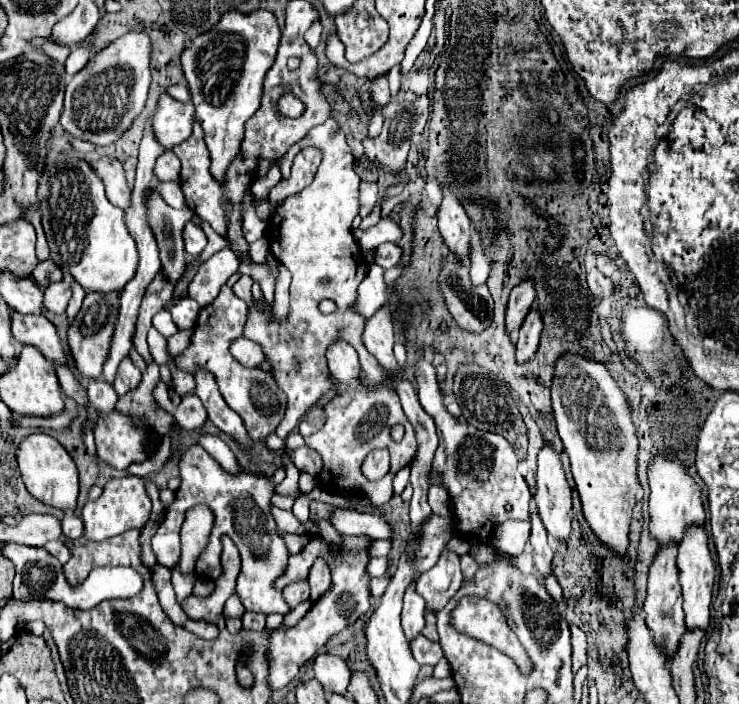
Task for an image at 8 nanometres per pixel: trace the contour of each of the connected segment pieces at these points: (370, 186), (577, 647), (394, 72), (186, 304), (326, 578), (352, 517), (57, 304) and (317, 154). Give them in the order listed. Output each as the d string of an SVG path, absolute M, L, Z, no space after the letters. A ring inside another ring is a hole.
M362 181L360 183L360 195L358 195L358 205L360 205L360 217L366 217L374 203L378 201L378 187L376 183L370 183L370 181Z
M570 625L570 631L572 631L572 671L576 673L582 665L586 665L586 635L576 625Z
M394 66L387 74L386 77L389 82L391 96L395 96L401 87L401 74L400 66Z
M184 297L180 299L172 309L172 319L174 323L180 327L180 329L192 329L196 325L196 319L198 319L198 311L200 311L200 305L190 299L190 297Z
M316 559L314 567L310 569L310 587L312 587L312 595L324 595L331 585L331 572L326 565L324 559Z
M336 509L330 517L330 523L342 535L370 535L374 539L392 541L392 525L380 515L366 515L350 509ZM344 513L346 513L346 525L344 525Z
M60 281L60 283L52 283L50 287L44 289L44 307L52 313L64 313L70 301L70 287L68 283Z
M307 147L300 151L294 159L292 165L292 175L290 179L278 183L270 191L270 203L276 207L282 199L300 193L304 187L308 187L316 175L316 169L322 161L322 151L315 147Z

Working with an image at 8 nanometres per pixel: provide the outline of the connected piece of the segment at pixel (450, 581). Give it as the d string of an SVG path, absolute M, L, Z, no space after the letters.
M442 551L442 559L426 573L420 575L416 591L424 597L428 611L440 611L456 595L462 585L460 557L452 551Z

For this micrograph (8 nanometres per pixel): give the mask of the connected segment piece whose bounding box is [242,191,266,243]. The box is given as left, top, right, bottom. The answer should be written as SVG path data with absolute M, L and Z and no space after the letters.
M250 191L246 193L246 197L244 197L244 203L242 203L244 207L246 207L246 213L244 213L244 221L242 221L242 225L244 225L244 239L248 241L248 243L254 243L256 239L260 239L260 237L266 237L266 221L262 221L262 219L258 219L256 217L256 213L254 213L254 209L250 207Z

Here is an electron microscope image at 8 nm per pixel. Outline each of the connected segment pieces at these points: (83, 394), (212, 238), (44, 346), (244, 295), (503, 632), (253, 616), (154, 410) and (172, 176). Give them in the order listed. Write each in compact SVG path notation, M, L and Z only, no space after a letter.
M57 365L55 366L55 371L60 387L65 395L87 408L87 391L85 387L76 380L70 369L66 366Z
M202 221L202 229L204 229L204 233L206 233L206 237L208 237L208 247L202 251L202 255L200 255L200 259L202 261L206 261L210 255L214 255L216 251L220 251L220 249L224 249L226 245L228 245L228 241L224 239L224 237L220 237L206 221Z
M12 311L10 319L12 337L22 345L34 345L46 359L54 363L66 363L60 339L56 335L56 327L44 315L22 315Z
M242 275L240 279L233 285L232 289L236 296L240 297L246 303L251 303L253 299L252 285L254 280L248 275Z
M464 597L458 603L458 607L454 609L454 613L452 613L452 625L458 631L462 631L462 633L466 633L466 635L470 635L474 639L480 639L480 641L496 647L504 655L508 655L516 663L516 667L520 669L522 675L530 675L532 673L532 667L534 667L532 659L526 655L526 651L522 649L518 637L512 633L512 629L508 625L506 617L502 615L502 609L500 609L498 603L492 603L492 601L481 597Z
M246 611L242 615L242 627L250 629L250 631L264 631L266 615L264 613L250 613L250 611Z
M150 363L142 375L142 383L118 399L116 411L128 415L134 427L148 427L160 435L166 435L172 427L172 415L154 399L154 387L160 383L160 371L156 363Z
M164 149L166 153L156 159L154 173L158 181L178 181L180 179L180 159L174 155L172 149Z

